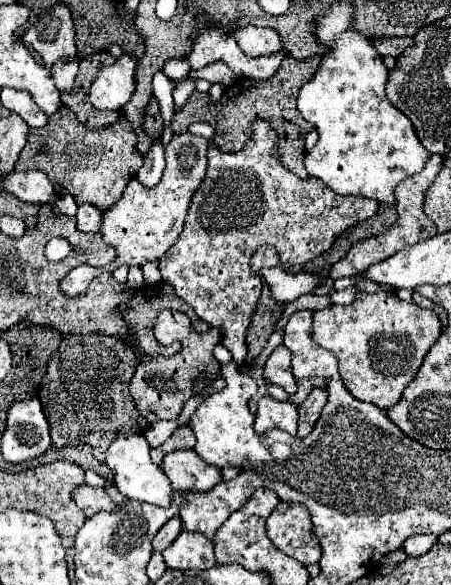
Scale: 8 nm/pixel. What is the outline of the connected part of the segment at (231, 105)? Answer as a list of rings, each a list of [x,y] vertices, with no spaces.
[[[285,56],[279,70],[275,72],[275,76],[267,82],[253,82],[253,80],[235,80],[233,86],[229,86],[225,90],[227,94],[227,102],[223,102],[223,98],[213,104],[209,100],[209,94],[201,94],[201,92],[193,92],[187,100],[187,104],[183,106],[183,110],[179,110],[173,118],[173,132],[181,134],[187,130],[187,126],[191,122],[207,122],[215,128],[215,136],[211,138],[211,142],[225,152],[237,152],[241,150],[243,142],[247,140],[249,132],[251,132],[251,122],[253,120],[269,120],[271,126],[277,130],[279,138],[279,150],[283,156],[283,164],[295,172],[301,178],[307,178],[307,170],[303,166],[303,156],[305,156],[305,134],[313,130],[313,126],[299,114],[297,110],[297,94],[301,90],[301,86],[305,82],[309,82],[315,76],[315,70],[321,66],[321,58],[315,56],[311,60],[295,60],[291,56]]]

